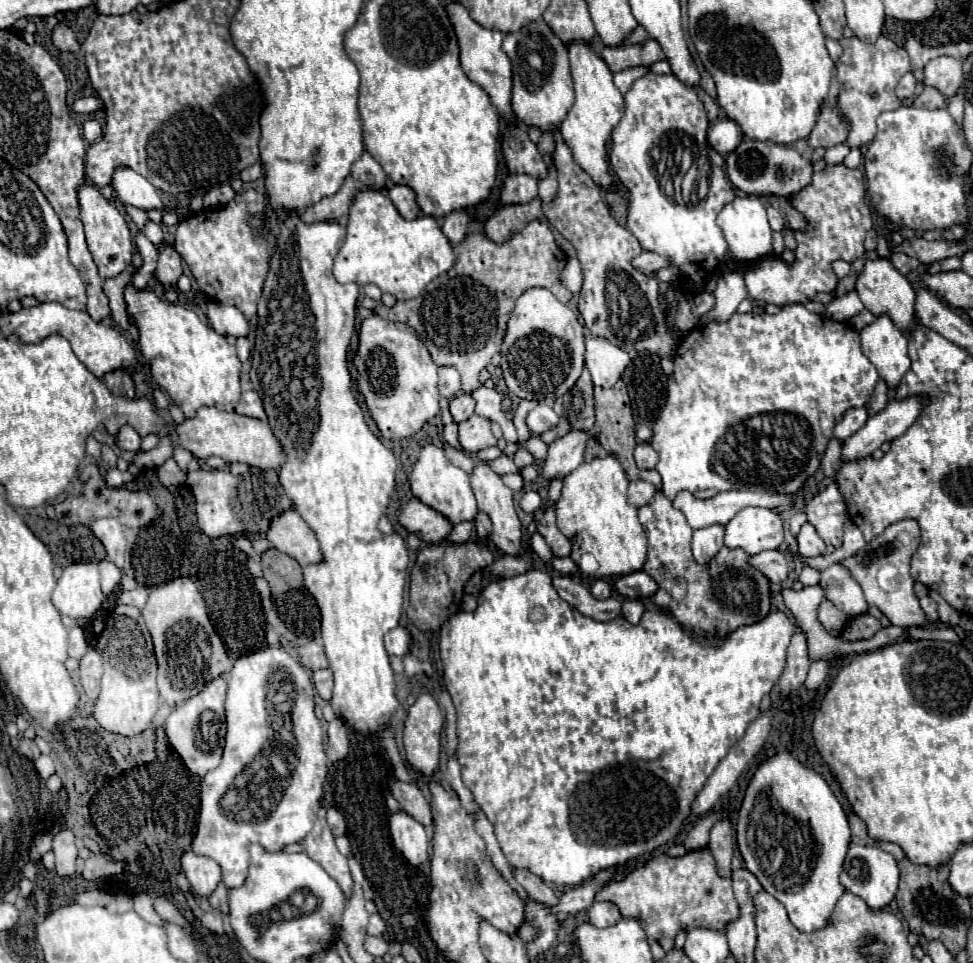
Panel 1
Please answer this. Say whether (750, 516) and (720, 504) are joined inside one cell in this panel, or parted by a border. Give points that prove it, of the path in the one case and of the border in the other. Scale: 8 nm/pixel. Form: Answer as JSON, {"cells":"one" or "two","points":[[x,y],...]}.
{"cells":"two","points":[[725,526],[741,509],[748,506],[765,506],[774,512],[785,515]]}

